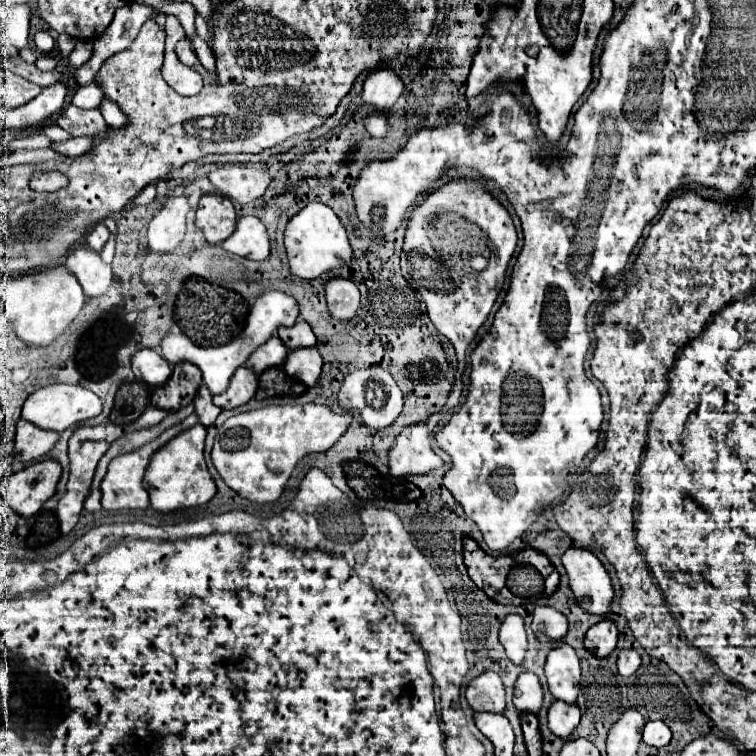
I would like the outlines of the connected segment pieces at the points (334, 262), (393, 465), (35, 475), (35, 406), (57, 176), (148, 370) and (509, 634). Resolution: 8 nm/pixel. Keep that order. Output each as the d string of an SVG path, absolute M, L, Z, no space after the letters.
M307 203L299 213L295 213L285 229L285 251L289 259L289 269L301 279L315 279L333 267L351 263L351 245L343 223L333 213L331 207L323 203Z
M437 415L427 421L405 427L389 449L389 473L401 477L407 473L427 473L443 465L443 459L431 449L431 439L437 431Z
M45 459L5 477L1 481L1 491L19 515L31 517L49 497L53 497L59 477L61 465L53 459Z
M47 385L47 387L41 387L37 391L33 391L25 403L23 403L23 409L21 409L21 419L25 421L31 421L33 425L41 427L41 429L47 429L47 431L63 431L71 425L77 425L85 419L91 419L95 415L99 415L103 409L101 405L101 399L81 387L81 385Z
M43 171L43 173L33 173L29 179L29 187L33 191L57 191L68 184L65 173L57 171Z
M139 349L137 353L133 353L131 369L139 381L143 381L151 387L163 385L165 379L169 379L169 375L171 375L169 363L153 349Z
M509 613L499 629L499 641L513 663L523 663L527 651L527 635L523 627L523 617L519 613Z

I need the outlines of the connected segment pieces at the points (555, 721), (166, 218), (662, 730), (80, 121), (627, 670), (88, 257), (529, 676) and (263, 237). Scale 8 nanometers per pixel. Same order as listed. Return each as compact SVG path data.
M553 701L547 717L549 717L549 729L557 737L569 737L569 733L579 725L579 707Z
M177 195L167 199L161 211L149 221L145 247L157 253L171 253L181 243L185 235L185 219L187 219L189 203L185 195Z
M647 721L643 727L643 743L665 747L671 741L671 731L663 721Z
M67 105L59 117L55 119L55 123L69 131L71 137L83 137L83 135L93 135L93 133L101 133L107 131L107 123L103 121L99 109L79 109L75 105Z
M623 649L619 651L619 657L617 657L617 667L619 667L619 675L621 677L631 677L641 665L641 657L635 649Z
M87 245L73 249L65 261L67 269L79 279L87 297L99 297L113 281L111 265L101 261L101 255Z
M523 671L515 681L515 693L513 693L513 705L519 711L539 713L543 701L543 689L535 673Z
M243 215L237 219L237 229L233 235L227 237L221 247L245 259L265 261L269 257L269 235L257 217Z

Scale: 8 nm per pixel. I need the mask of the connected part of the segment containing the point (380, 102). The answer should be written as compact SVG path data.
M377 69L363 83L363 101L377 111L387 111L403 91L404 84L395 71Z

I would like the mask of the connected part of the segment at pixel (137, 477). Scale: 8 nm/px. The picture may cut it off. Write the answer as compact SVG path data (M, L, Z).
M191 413L191 415L189 415L187 419L183 419L181 423L169 427L167 431L163 431L163 433L161 433L157 439L153 439L151 443L147 443L147 445L143 445L143 447L139 447L139 449L135 449L135 451L131 451L131 453L125 453L125 455L115 457L115 459L109 463L107 475L103 477L103 483L101 483L101 505L103 505L103 509L107 509L107 511L119 511L119 509L147 509L147 507L149 507L149 493L147 493L145 487L143 487L143 473L145 473L145 469L147 469L147 463L149 463L151 455L153 455L159 447L163 447L169 439L173 439L175 435L179 435L179 433L183 433L185 429L193 427L197 421L199 421L197 415Z

